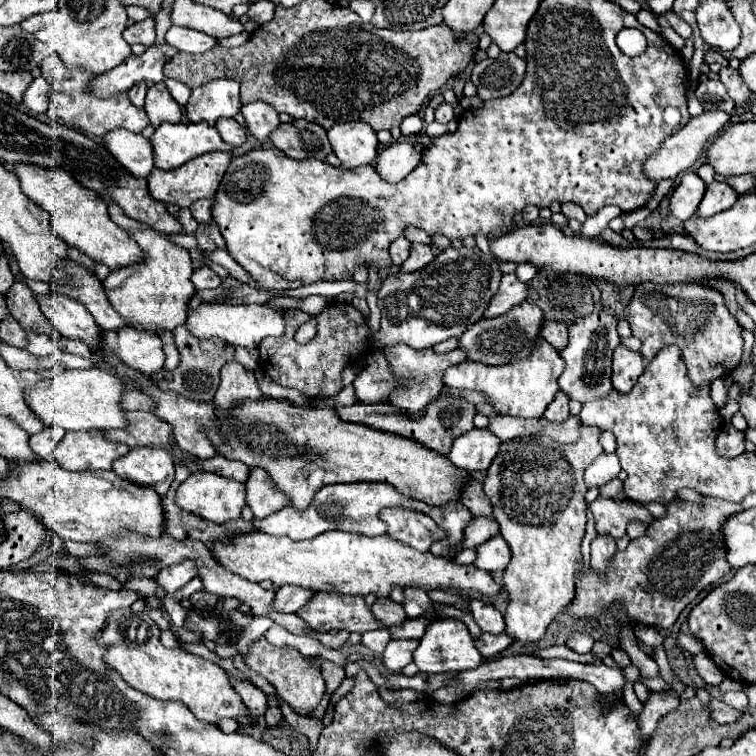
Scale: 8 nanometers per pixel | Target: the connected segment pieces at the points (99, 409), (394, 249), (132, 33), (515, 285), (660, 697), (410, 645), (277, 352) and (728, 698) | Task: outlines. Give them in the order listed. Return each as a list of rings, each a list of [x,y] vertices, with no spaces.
[[[95,365],[91,369],[63,369],[59,377],[37,381],[33,389],[27,389],[25,401],[45,425],[59,425],[65,431],[105,431],[127,425],[125,413],[119,405],[123,391],[125,385],[117,375]]]
[[[399,237],[397,241],[393,241],[393,245],[389,247],[393,265],[401,265],[409,257],[409,247],[411,247],[411,243],[405,237]]]
[[[143,19],[143,21],[133,23],[131,27],[127,27],[127,29],[123,31],[123,37],[125,37],[125,41],[127,41],[129,45],[141,43],[141,45],[149,47],[149,45],[155,43],[155,25],[153,25],[151,19]]]
[[[503,275],[497,297],[491,299],[491,303],[485,311],[485,317],[499,317],[499,315],[507,313],[511,307],[525,301],[527,293],[529,293],[529,285],[519,281],[517,275]]]
[[[673,689],[657,691],[657,693],[653,691],[653,693],[649,695],[649,699],[647,699],[647,703],[643,705],[643,711],[641,711],[641,715],[639,715],[639,725],[641,725],[641,737],[643,737],[643,741],[647,741],[647,739],[651,737],[651,733],[655,731],[659,719],[661,719],[665,713],[677,709],[679,699],[681,699],[681,695],[679,695],[677,691],[673,691]]]
[[[413,639],[389,641],[387,649],[383,651],[385,665],[393,671],[401,671],[405,665],[411,663],[411,655],[413,655],[413,649],[417,649],[417,645],[419,645],[419,641],[413,641]]]
[[[333,303],[319,315],[315,315],[317,321],[317,335],[305,343],[299,345],[293,337],[297,329],[311,321],[313,317],[303,311],[285,311],[287,317],[287,331],[281,337],[267,337],[259,345],[259,363],[263,371],[279,385],[299,389],[307,397],[317,399],[331,399],[343,389],[341,373],[343,369],[359,359],[363,353],[369,351],[369,329],[365,323],[365,317],[351,305],[351,303]]]
[[[727,691],[727,693],[723,693],[721,699],[723,699],[723,703],[727,703],[733,709],[739,709],[739,711],[747,709],[747,695],[743,691]]]

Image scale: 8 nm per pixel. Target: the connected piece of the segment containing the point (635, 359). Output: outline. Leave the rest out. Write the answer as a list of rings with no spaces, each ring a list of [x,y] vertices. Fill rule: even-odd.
[[[619,345],[613,353],[613,387],[619,393],[631,391],[631,387],[637,383],[639,375],[643,373],[643,357],[635,351],[631,351],[625,345]]]

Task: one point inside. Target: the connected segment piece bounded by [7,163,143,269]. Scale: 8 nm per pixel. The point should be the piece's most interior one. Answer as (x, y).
(78, 216)

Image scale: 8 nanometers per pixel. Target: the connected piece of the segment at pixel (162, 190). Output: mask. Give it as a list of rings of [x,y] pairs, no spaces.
[[[207,153],[201,157],[195,157],[193,161],[187,161],[185,165],[173,169],[173,171],[161,171],[161,169],[153,169],[151,175],[147,177],[149,181],[149,193],[153,199],[163,201],[163,203],[173,203],[177,207],[189,207],[191,203],[195,203],[197,199],[205,199],[205,197],[213,197],[229,163],[231,163],[231,153]]]

